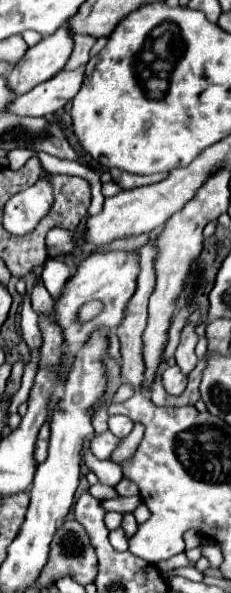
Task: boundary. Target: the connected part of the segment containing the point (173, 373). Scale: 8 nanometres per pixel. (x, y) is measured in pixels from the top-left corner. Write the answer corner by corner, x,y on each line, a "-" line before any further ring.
176,365
168,367
168,369
162,373
162,381
164,381
166,393
170,393
170,395
182,395
184,389
186,389
186,383
188,383
186,375
182,375

